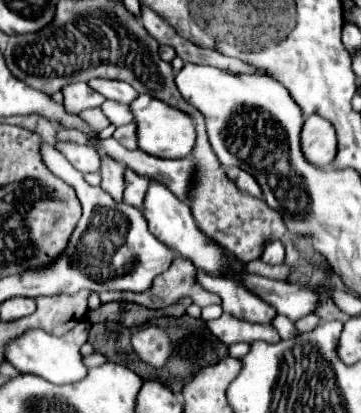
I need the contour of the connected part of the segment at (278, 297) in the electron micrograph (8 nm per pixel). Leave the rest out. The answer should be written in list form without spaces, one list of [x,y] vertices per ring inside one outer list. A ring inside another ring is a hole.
[[[245,274],[245,286],[257,292],[263,300],[275,306],[275,310],[283,316],[289,316],[291,322],[301,320],[307,314],[313,314],[319,306],[319,294],[309,292],[307,288],[299,288],[289,282],[279,282],[279,280],[269,280],[257,274]]]

